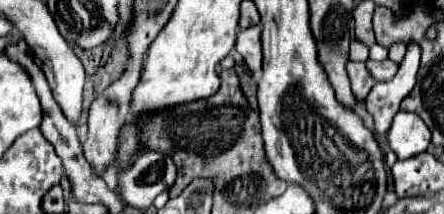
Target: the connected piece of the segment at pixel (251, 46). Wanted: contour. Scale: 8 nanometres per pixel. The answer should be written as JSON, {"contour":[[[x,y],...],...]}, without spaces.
{"contour":[[[249,26],[245,30],[241,30],[237,34],[237,42],[235,42],[235,50],[245,58],[249,70],[259,76],[261,74],[261,26]]]}

